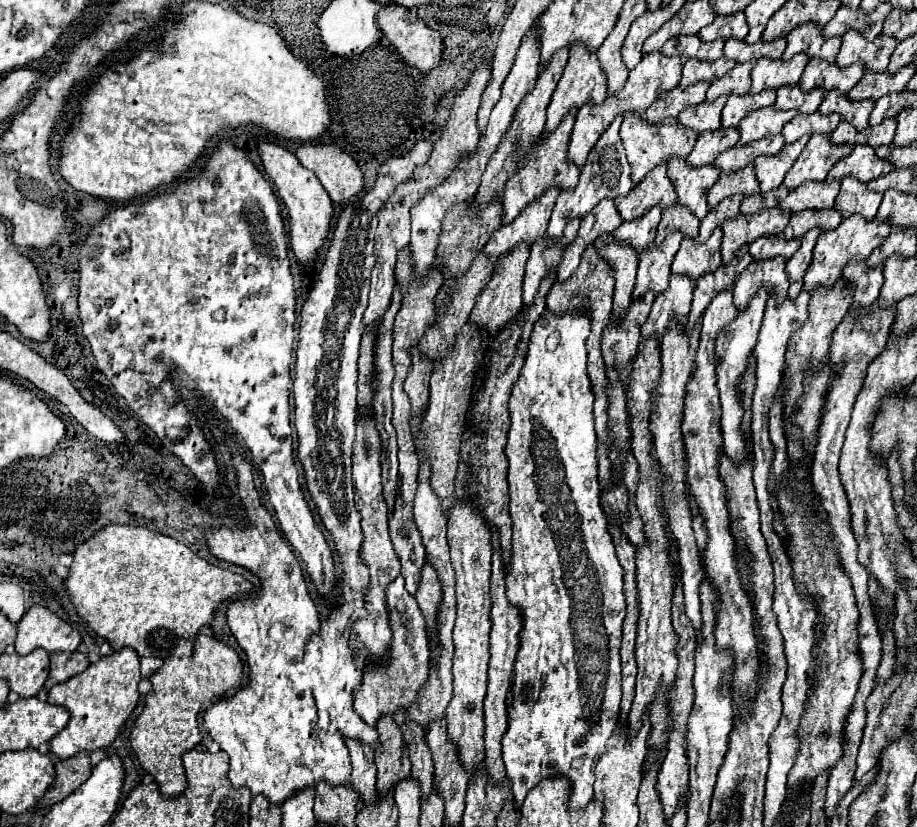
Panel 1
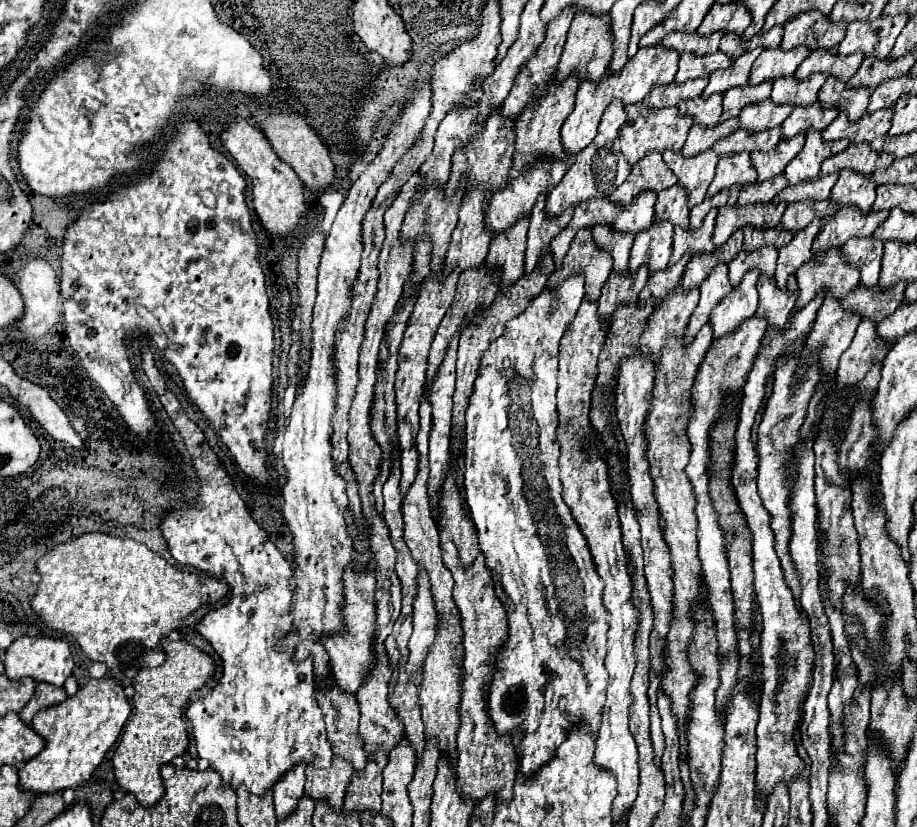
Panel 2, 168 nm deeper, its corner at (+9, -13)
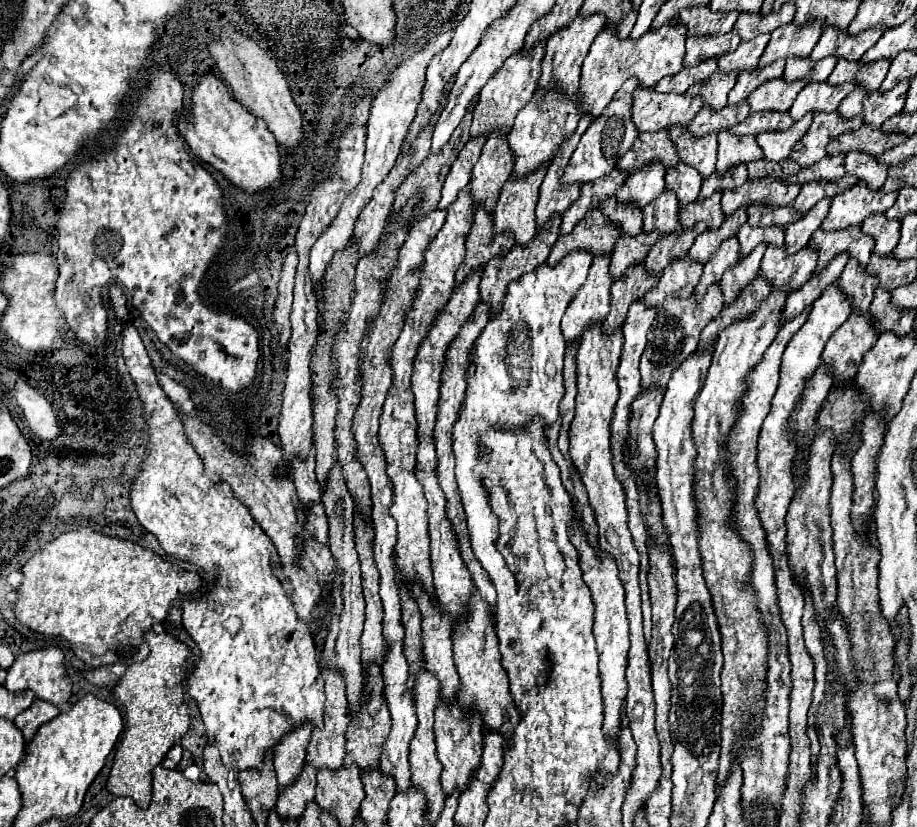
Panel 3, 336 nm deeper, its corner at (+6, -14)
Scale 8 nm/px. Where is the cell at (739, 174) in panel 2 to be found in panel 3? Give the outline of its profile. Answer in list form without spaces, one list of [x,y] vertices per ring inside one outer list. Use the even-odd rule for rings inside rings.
[[[729,131],[719,133],[719,157],[717,157],[717,173],[723,175],[735,163],[751,163],[763,159],[763,151],[757,145],[755,137],[733,137]]]

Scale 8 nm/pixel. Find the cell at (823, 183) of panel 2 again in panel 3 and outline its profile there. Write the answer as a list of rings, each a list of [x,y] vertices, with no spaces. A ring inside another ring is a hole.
[[[835,155],[835,157],[825,157],[819,163],[815,163],[813,167],[801,169],[797,175],[791,175],[787,179],[787,183],[807,183],[807,181],[835,181],[841,179],[845,175],[845,167],[843,167],[843,159],[845,155]]]

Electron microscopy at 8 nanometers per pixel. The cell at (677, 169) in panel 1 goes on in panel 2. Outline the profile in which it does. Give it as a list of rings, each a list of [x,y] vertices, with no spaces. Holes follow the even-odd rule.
[[[666,150],[664,152],[666,166],[678,176],[678,184],[688,190],[688,208],[700,204],[706,198],[706,190],[714,178],[718,156],[714,150],[700,152],[692,158],[682,156],[678,150]]]

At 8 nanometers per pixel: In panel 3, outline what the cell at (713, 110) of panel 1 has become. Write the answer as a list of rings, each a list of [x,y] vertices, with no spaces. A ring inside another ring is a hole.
[[[715,71],[707,81],[697,83],[693,87],[689,87],[685,96],[693,97],[699,95],[705,99],[705,105],[709,105],[711,109],[723,109],[727,105],[727,95],[733,89],[737,81],[737,73],[719,73]]]

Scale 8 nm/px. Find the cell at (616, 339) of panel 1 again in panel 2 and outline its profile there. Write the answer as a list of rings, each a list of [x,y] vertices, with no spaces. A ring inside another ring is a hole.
[[[642,264],[634,274],[632,272],[618,274],[612,270],[608,282],[602,286],[602,296],[598,300],[600,316],[608,318],[608,314],[612,314],[616,306],[620,306],[620,302],[638,302],[638,294],[644,288],[646,280],[648,280],[646,264]]]

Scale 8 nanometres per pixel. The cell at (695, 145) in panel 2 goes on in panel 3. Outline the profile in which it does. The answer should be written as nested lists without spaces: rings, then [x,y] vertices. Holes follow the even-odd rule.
[[[743,101],[743,103],[735,105],[735,107],[723,107],[721,111],[713,111],[711,107],[703,107],[697,113],[697,117],[691,121],[689,131],[695,137],[703,137],[703,135],[707,135],[711,131],[719,133],[719,131],[735,127],[735,123],[741,123],[743,119],[747,119],[747,115],[749,115],[747,101]]]

